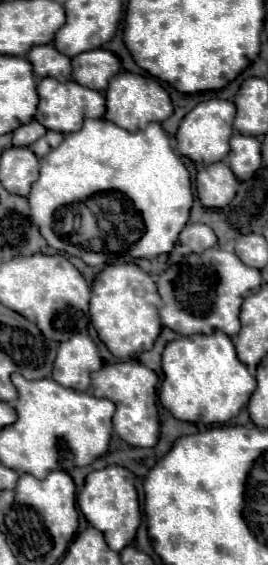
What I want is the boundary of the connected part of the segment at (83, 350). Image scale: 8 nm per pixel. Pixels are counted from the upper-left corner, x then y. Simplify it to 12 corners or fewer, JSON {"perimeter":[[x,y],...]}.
{"perimeter":[[88,334],[60,344],[52,378],[84,392],[102,364]]}

